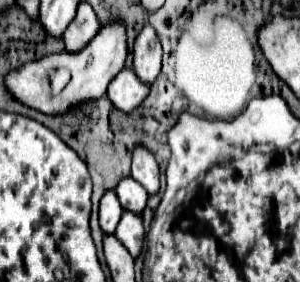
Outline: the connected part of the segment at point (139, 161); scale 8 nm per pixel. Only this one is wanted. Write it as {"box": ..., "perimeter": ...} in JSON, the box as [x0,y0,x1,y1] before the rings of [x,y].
{"box":[131,148,159,196],"perimeter":[[[135,148],[131,178],[137,180],[149,192],[149,196],[159,192],[159,164],[147,148]]]}

